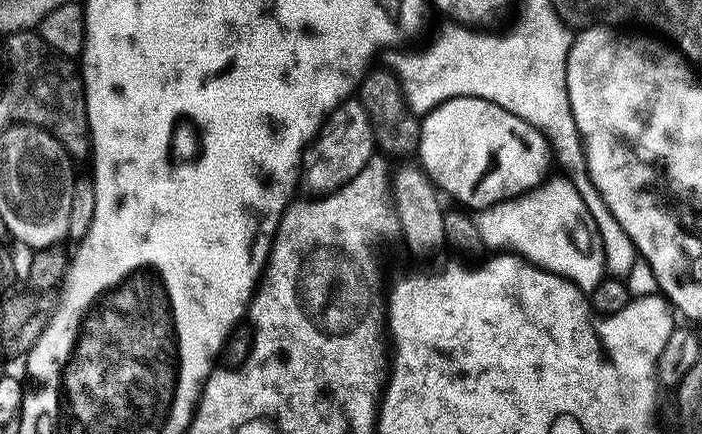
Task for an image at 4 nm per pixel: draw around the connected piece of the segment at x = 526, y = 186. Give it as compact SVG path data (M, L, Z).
M455 97L438 105L433 112L423 117L419 156L419 163L435 187L441 193L449 192L457 200L457 205L468 210L492 208L504 200L514 200L540 188L545 183L544 175L547 174L548 167L554 164L554 152L543 132L539 132L533 124L510 114L510 110L502 110L502 106L478 97Z

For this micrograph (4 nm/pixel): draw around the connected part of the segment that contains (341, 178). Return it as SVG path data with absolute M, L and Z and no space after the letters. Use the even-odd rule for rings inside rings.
M349 98L338 105L328 119L324 121L315 140L308 145L302 161L302 184L308 187L309 193L317 197L327 196L330 192L336 192L343 184L348 184L354 174L358 174L370 162L370 158L377 151L376 136L372 133L372 123L366 114L366 110L360 105L359 99Z

